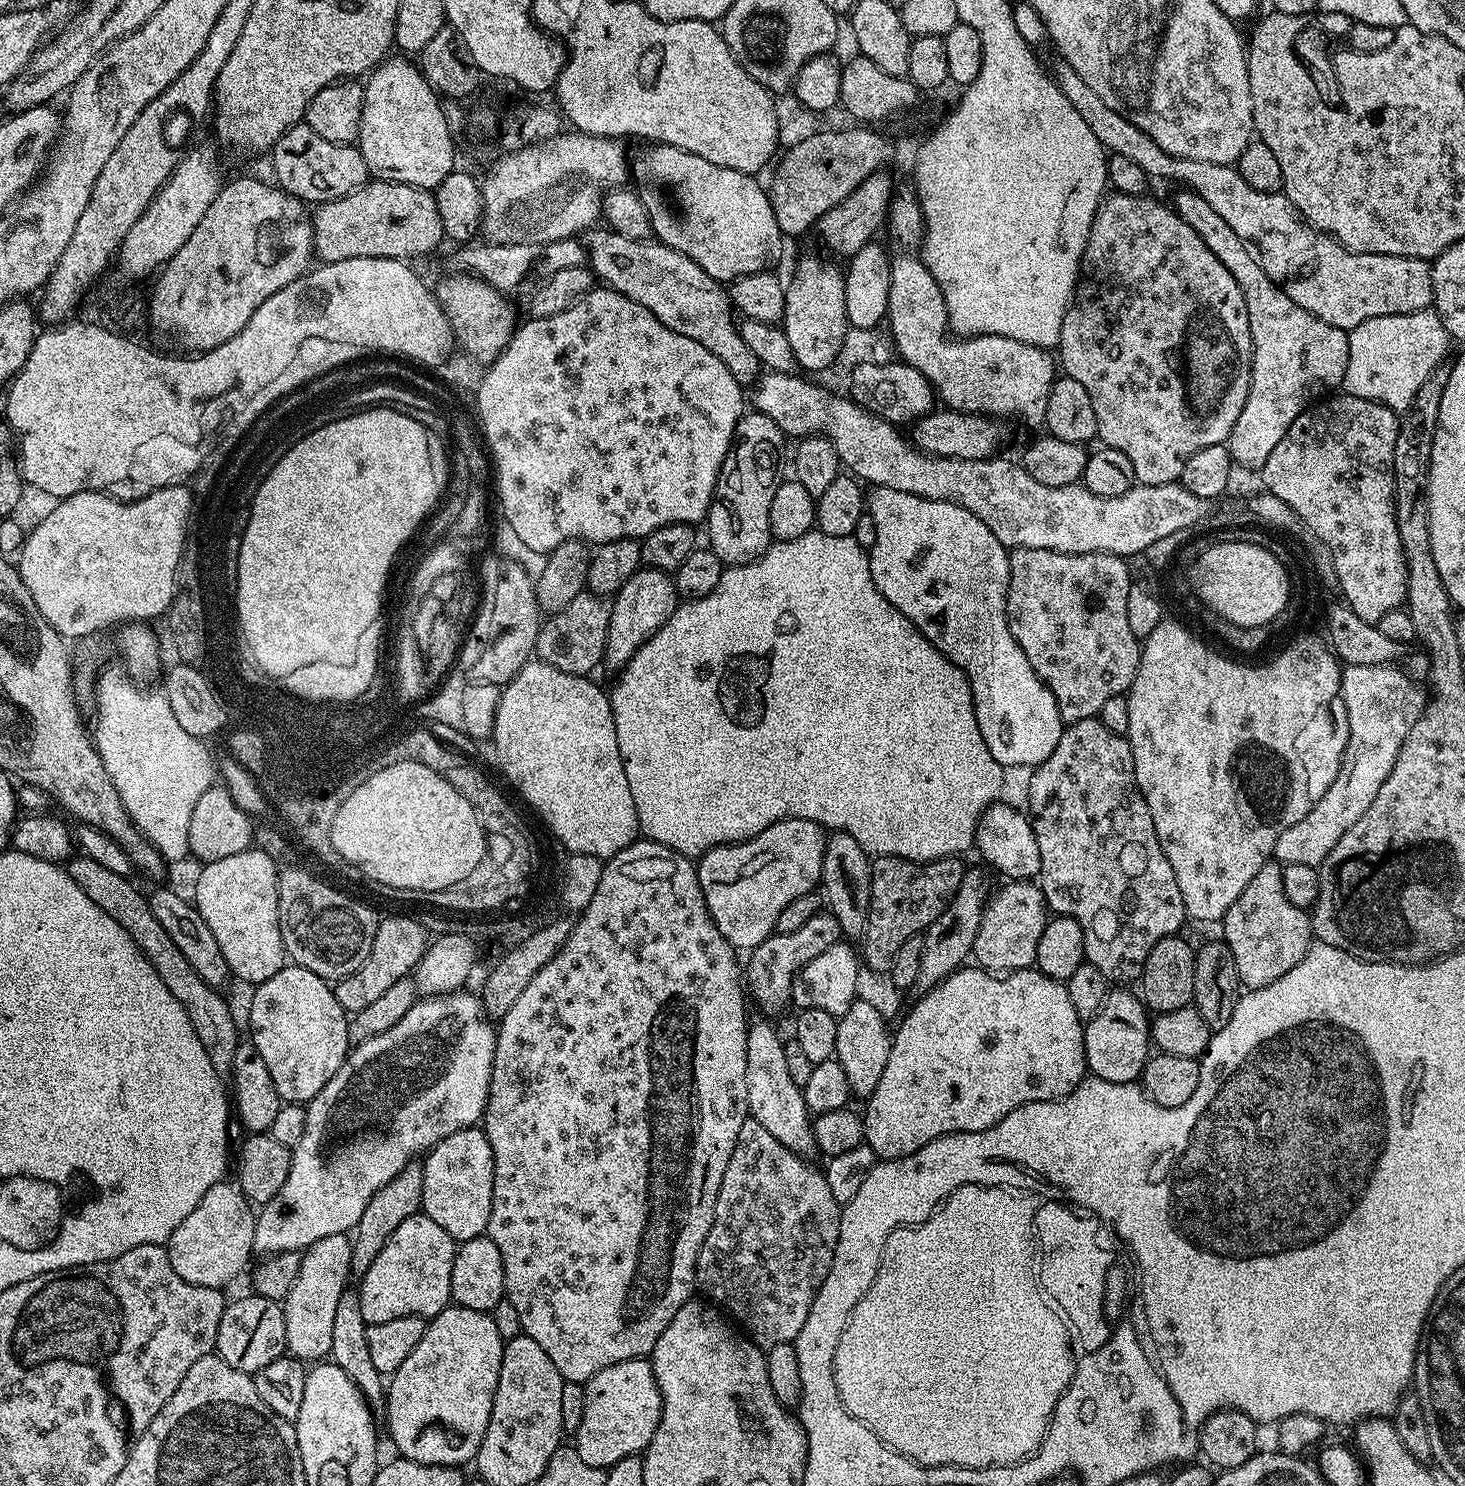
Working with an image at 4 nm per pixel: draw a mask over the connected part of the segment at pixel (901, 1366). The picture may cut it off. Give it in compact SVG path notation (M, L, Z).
M963 1184L948 1195L947 1200L930 1218L926 1218L921 1224L896 1228L890 1238L886 1238L878 1274L870 1290L866 1290L866 1294L862 1294L862 1298L854 1306L846 1330L842 1330L842 1338L838 1338L838 1350L834 1354L832 1365L842 1406L898 1454L926 1466L1005 1468L1007 1464L1019 1464L1021 1460L1028 1459L1040 1448L1054 1410L1076 1373L1077 1349L1064 1316L1053 1307L1042 1291L1037 1265L1030 1256L1029 1225L1035 1224L1037 1207L1037 1197L1032 1194L1021 1194L1003 1186Z

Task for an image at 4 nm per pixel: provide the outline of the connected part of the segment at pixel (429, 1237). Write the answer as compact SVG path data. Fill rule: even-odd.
M417 1214L406 1218L394 1234L378 1250L378 1258L370 1262L370 1270L359 1277L358 1291L362 1318L369 1324L390 1322L407 1316L437 1316L452 1300L450 1274L454 1274L457 1241L453 1240L434 1218Z

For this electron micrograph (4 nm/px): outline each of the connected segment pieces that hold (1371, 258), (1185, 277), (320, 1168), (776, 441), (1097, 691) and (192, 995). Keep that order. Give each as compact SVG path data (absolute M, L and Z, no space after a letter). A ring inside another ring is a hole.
M1057 59L1055 63L1056 65L1050 68L1050 72L1056 85L1060 87L1062 94L1066 94L1070 106L1074 106L1074 110L1078 110L1078 114L1082 114L1086 126L1090 126L1090 131L1093 132L1094 138L1098 138L1101 146L1111 154L1121 155L1129 159L1130 162L1134 162L1135 165L1142 168L1149 178L1157 176L1160 180L1181 180L1184 183L1181 185L1185 189L1206 198L1206 202L1210 202L1211 208L1217 212L1218 218L1222 218L1222 222L1226 222L1226 226L1230 226L1230 230L1234 230L1234 234L1238 234L1238 238L1242 238L1245 244L1254 249L1259 264L1264 267L1264 273L1292 301L1298 306L1302 306L1302 310L1322 318L1322 322L1326 322L1330 326L1351 330L1370 318L1423 312L1433 307L1432 265L1429 261L1409 256L1391 256L1390 254L1362 254L1361 252L1351 252L1349 248L1343 248L1333 236L1328 236L1320 229L1313 228L1300 215L1300 211L1294 207L1290 198L1285 196L1283 191L1254 190L1254 186L1250 186L1250 182L1246 182L1246 178L1242 178L1239 170L1227 164L1194 162L1194 158L1178 158L1174 154L1166 154L1166 150L1162 150L1162 146L1158 146L1158 142L1154 142L1150 138L1150 134L1142 134L1142 130L1138 130L1138 126L1134 126L1134 122L1122 118L1122 114L1118 114L1118 110L1110 110L1110 106L1106 106L1106 102L1102 102L1102 98L1098 98L1098 94L1094 94L1094 90L1090 90L1090 86L1086 86L1086 81L1078 74L1078 70L1074 70L1074 66L1070 66L1070 62Z
M1113 191L1101 200L1086 242L1082 275L1076 285L1072 304L1066 310L1066 318L1062 322L1058 364L1063 375L1074 378L1074 382L1082 382L1086 394L1090 394L1090 402L1094 405L1094 418L1098 418L1096 434L1099 443L1105 448L1122 450L1122 454L1130 458L1137 484L1174 484L1179 481L1182 466L1186 466L1186 458L1190 458L1190 454L1198 454L1198 450L1206 446L1225 443L1234 430L1234 422L1240 420L1242 406L1248 397L1252 339L1250 318L1246 314L1246 298L1242 298L1242 290L1238 282L1234 282L1234 274L1230 274L1230 270L1226 270L1226 266L1222 266L1222 262L1214 258L1210 246L1206 246L1206 242L1198 238L1195 230L1182 222L1175 208L1165 201L1164 205L1160 200L1151 200L1149 196L1131 196Z
M451 995L430 996L417 999L406 1015L390 1030L355 1045L342 1062L338 1074L318 1090L314 1099L306 1107L306 1131L292 1149L290 1174L286 1174L286 1186L278 1195L259 1209L254 1230L253 1253L260 1258L268 1258L280 1252L300 1252L311 1244L330 1234L351 1233L362 1218L370 1198L386 1186L398 1173L432 1151L432 1147L442 1138L450 1138L463 1128L481 1123L485 1108L488 1107L488 1078L485 1059L484 1028L476 1017L476 1008L468 1000L456 1000ZM440 1036L452 1039L452 1048L464 1052L468 1060L432 1060L436 1056L428 1045L428 1039Z
M757 410L745 411L736 427L735 443L720 467L716 494L708 507L707 547L725 566L752 564L764 555L774 537L770 530L770 502L774 502L777 484L781 483L780 451L786 435L769 418Z
M1014 548L1008 554L1010 578L1008 579L1008 625L1010 634L1022 646L1022 654L1026 654L1026 662L1034 666L1034 674L1038 674L1040 681L1054 694L1056 705L1060 711L1060 719L1065 725L1099 717L1103 704L1115 696L1123 696L1128 687L1134 682L1136 671L1140 665L1141 641L1137 640L1134 630L1130 630L1130 621L1126 619L1126 602L1132 589L1133 577L1128 577L1129 561L1122 556L1115 556L1109 552L1091 552L1090 554L1066 554L1054 550L1041 548Z
M83 854L67 861L66 871L68 877L84 891L86 898L90 898L90 902L94 902L94 906L106 910L106 914L110 914L110 918L114 918L114 922L118 922L118 926L122 926L122 930L126 930L126 934L130 934L130 938L142 950L142 954L148 959L150 966L154 966L158 978L162 978L162 982L166 982L166 990L170 990L170 994L174 994L174 998L178 998L178 1002L182 1002L182 1006L190 1018L190 1026L194 1026L194 1034L198 1034L198 1038L202 1038L206 1058L210 1058L214 1070L221 1074L231 1073L234 1050L242 1042L242 1036L236 1029L236 1016L232 1013L231 1006L220 997L221 993L217 989L211 988L200 977L198 970L194 970L194 966L190 966L190 962L186 962L182 950L178 950L178 946L174 946L170 934L166 934L165 928L158 923L158 918L154 918L148 905L148 896L140 893L131 884L133 881L129 877L114 874L114 870L106 870L106 866L101 866L98 861L91 860L89 856Z

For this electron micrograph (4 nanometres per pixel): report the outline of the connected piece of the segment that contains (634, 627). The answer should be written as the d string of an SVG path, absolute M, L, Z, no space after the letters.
M647 566L641 567L632 573L631 578L623 584L620 589L614 593L614 599L611 601L612 614L610 616L610 630L608 631L608 642L604 647L603 667L616 668L623 670L627 664L634 658L634 654L640 649L650 637L661 628L674 614L678 603L678 584L675 584L673 577L667 572L660 572L657 568Z

